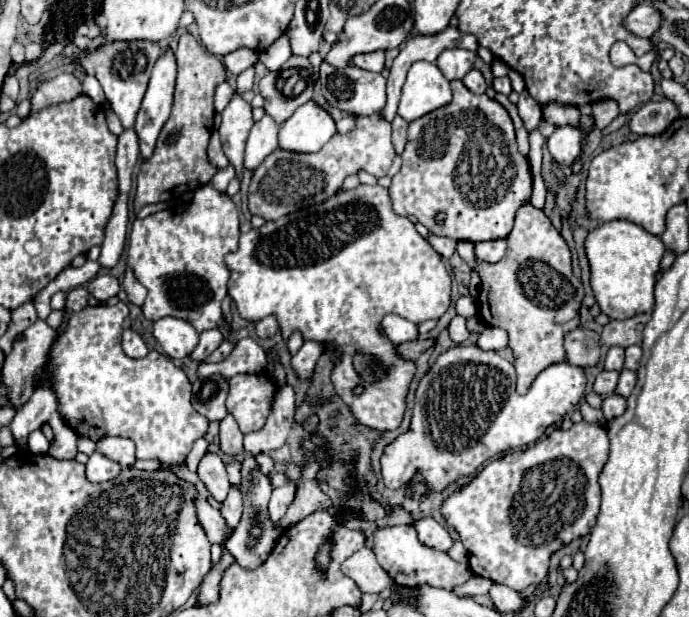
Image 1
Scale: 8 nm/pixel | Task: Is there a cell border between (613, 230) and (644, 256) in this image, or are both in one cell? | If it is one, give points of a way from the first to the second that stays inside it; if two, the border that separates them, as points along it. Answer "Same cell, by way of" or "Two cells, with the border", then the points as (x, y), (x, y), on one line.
Same cell, by way of (637, 263)

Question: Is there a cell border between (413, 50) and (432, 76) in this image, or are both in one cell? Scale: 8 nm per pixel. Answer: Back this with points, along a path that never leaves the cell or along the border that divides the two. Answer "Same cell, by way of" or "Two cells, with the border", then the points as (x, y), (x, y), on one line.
Two cells, with the border (397, 114), (401, 90), (410, 67), (418, 61), (436, 62)

